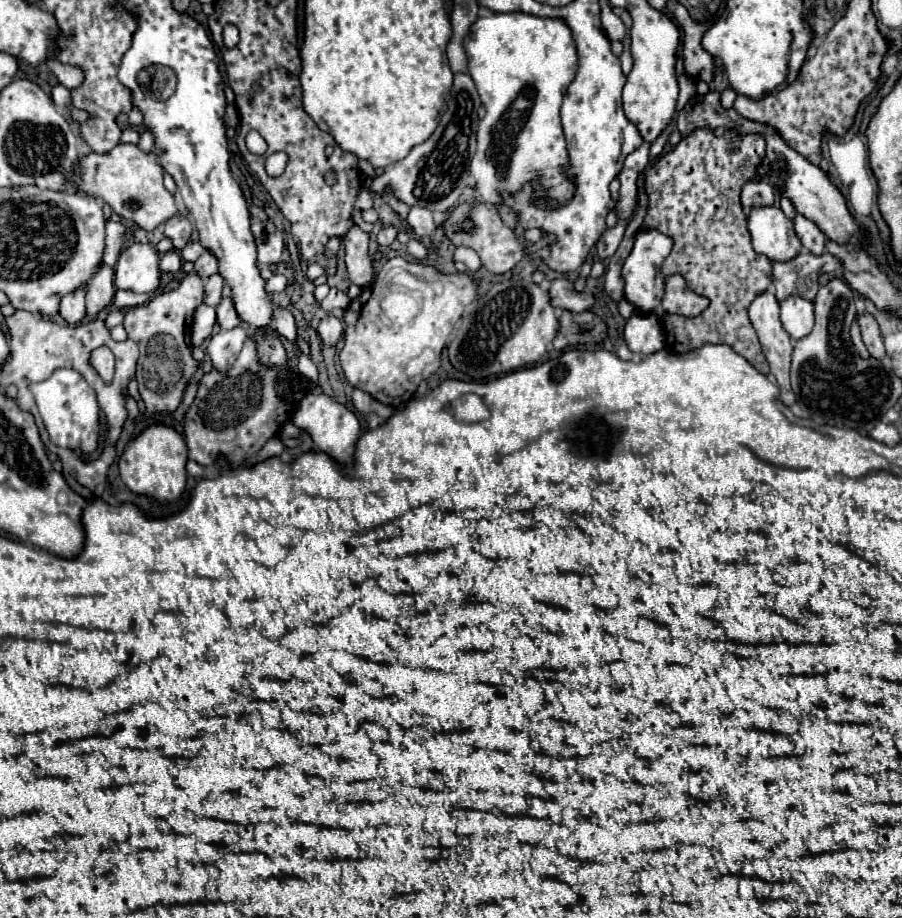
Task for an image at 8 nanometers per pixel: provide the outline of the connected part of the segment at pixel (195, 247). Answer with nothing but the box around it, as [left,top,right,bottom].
[179,241,205,261]

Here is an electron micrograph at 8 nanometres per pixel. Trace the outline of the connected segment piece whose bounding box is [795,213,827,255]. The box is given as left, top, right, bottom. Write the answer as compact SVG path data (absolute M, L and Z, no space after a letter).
M797 215L795 217L795 231L797 231L797 235L799 235L799 239L801 239L801 243L813 253L813 255L821 255L823 251L825 251L825 235L823 235L823 231L811 221L811 219L807 219L805 215Z

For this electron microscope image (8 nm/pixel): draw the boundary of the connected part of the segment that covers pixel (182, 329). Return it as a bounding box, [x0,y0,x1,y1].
[123,273,203,413]

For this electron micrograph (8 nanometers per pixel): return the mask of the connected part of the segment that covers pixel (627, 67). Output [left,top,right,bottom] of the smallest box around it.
[620,37,633,75]

